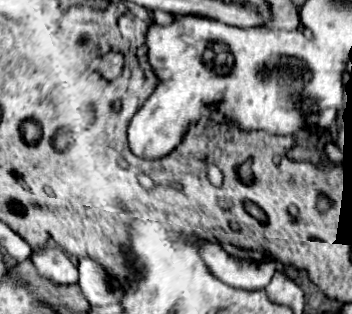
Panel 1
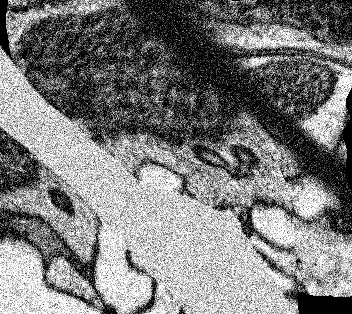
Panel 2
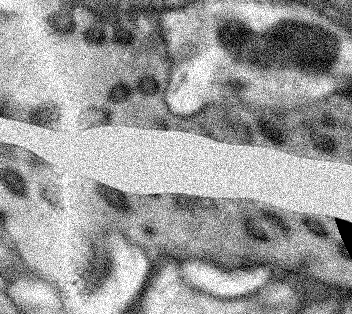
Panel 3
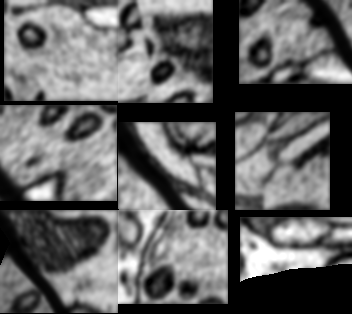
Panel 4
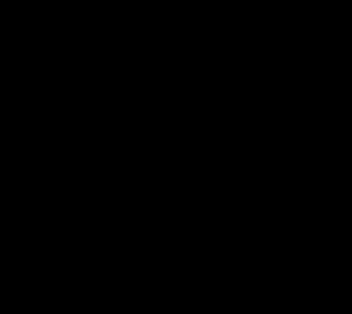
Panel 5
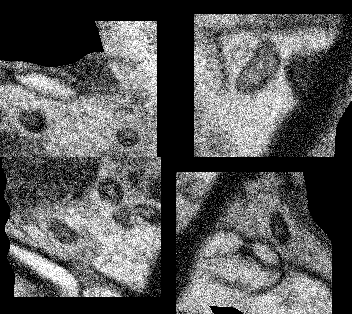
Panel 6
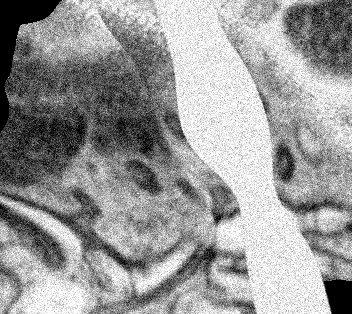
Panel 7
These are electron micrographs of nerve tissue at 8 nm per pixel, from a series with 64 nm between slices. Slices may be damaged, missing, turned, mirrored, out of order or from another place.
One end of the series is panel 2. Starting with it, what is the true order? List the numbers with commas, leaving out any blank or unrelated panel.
2, 7, 6, 4, 3, 1

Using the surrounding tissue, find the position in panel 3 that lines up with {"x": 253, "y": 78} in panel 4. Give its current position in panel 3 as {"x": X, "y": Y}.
{"x": 314, "y": 276}

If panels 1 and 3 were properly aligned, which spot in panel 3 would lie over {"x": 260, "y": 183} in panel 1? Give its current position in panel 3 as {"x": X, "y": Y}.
{"x": 290, "y": 144}

